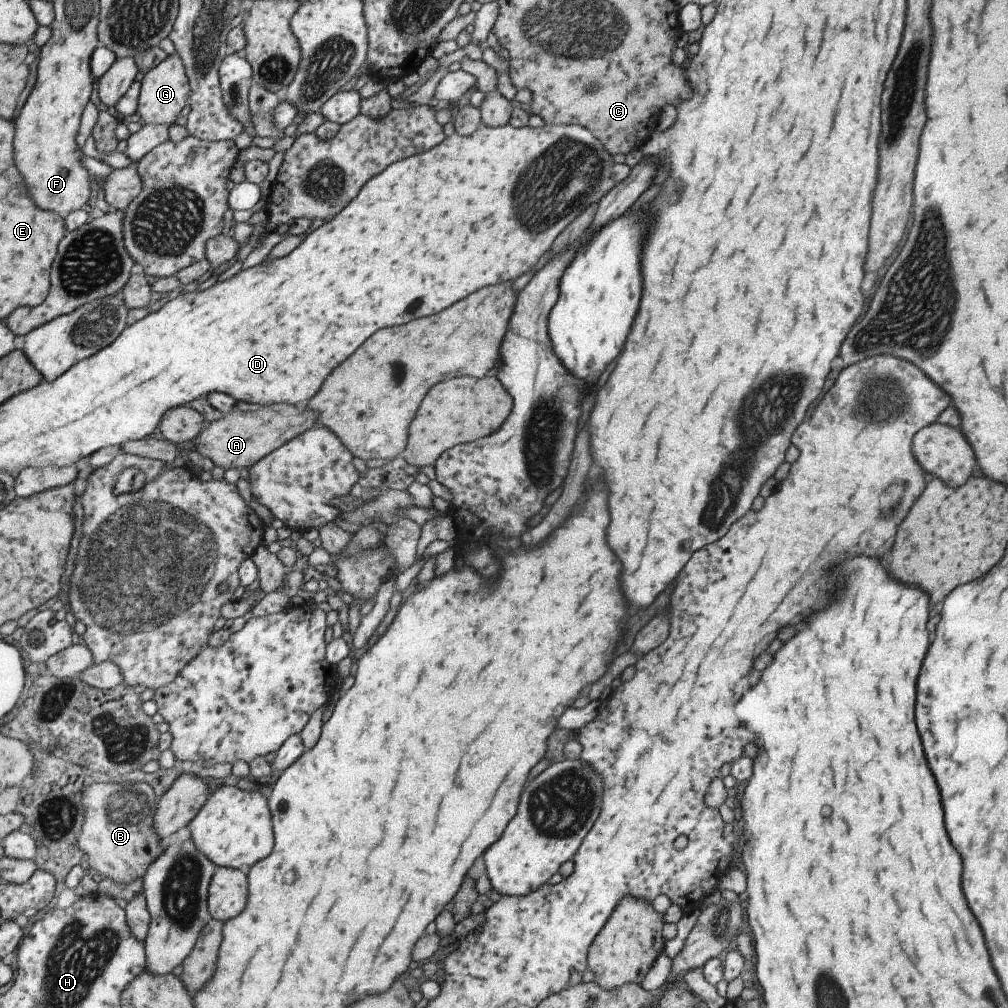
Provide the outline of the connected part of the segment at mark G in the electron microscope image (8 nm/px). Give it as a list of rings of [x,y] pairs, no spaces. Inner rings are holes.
[[[178,53],[169,54],[164,62],[149,70],[141,81],[141,91],[139,92],[138,110],[136,119],[142,124],[174,124],[174,121],[184,106],[189,104],[188,99],[191,93],[191,86],[182,58]]]

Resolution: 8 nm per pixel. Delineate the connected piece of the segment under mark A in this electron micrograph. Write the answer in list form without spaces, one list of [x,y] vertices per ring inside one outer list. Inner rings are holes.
[[[275,404],[260,406],[258,410],[226,413],[223,418],[212,421],[207,428],[203,428],[196,438],[190,441],[190,448],[194,448],[200,456],[212,460],[216,466],[224,470],[229,468],[250,468],[266,456],[274,455],[278,449],[289,440],[306,432],[308,428],[317,426],[317,414],[314,412],[300,412],[296,406]]]

